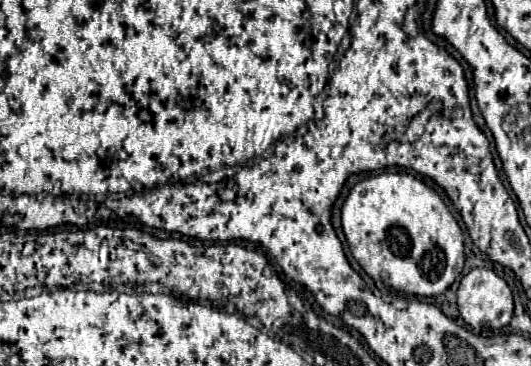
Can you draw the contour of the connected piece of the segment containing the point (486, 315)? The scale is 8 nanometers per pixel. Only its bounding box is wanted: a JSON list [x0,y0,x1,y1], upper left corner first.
[457,267,513,327]

